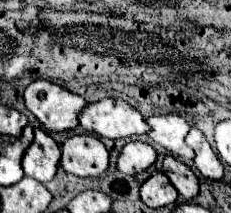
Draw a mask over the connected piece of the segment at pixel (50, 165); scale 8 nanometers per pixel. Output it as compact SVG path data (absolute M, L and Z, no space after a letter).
M35 129L35 139L23 155L23 171L39 183L49 183L57 173L59 157L61 149L55 139L47 131Z

